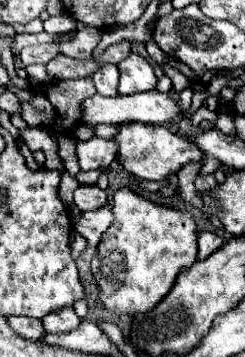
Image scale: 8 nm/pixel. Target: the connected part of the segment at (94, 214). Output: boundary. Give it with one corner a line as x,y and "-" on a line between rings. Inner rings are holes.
105,206
101,210
81,212
81,218
77,220
75,228
87,238
89,244
99,244
101,234
111,226
111,222
113,222
113,212
109,206

